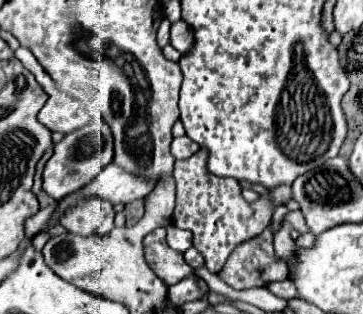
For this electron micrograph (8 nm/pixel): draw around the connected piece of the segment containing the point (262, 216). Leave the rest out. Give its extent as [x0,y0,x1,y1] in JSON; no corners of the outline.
[174,148,290,272]

